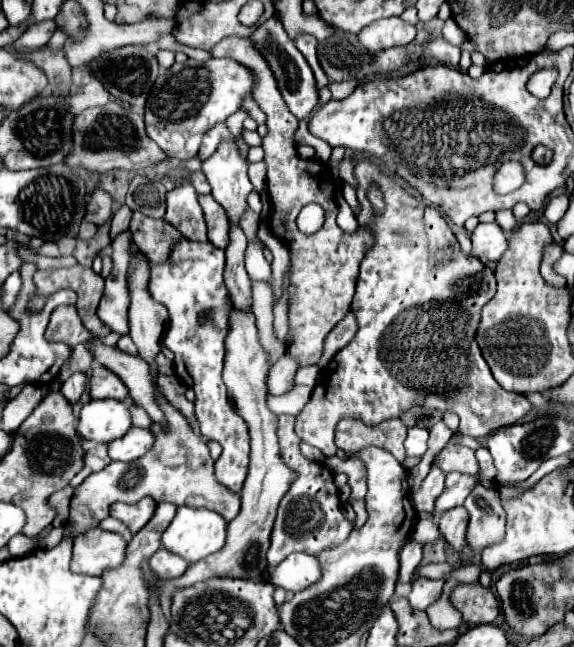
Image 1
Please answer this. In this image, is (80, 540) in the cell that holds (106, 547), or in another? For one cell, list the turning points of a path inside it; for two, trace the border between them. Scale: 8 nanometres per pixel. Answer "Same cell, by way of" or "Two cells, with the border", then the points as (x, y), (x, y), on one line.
Same cell, by way of (91, 551)

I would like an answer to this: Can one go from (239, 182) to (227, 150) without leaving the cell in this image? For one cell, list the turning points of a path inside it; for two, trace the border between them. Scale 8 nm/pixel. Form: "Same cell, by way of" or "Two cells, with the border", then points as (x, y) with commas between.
Same cell, by way of (241, 179), (232, 150)

